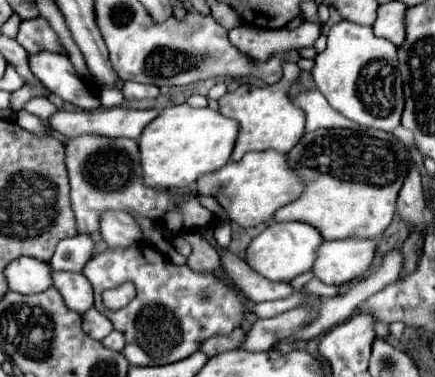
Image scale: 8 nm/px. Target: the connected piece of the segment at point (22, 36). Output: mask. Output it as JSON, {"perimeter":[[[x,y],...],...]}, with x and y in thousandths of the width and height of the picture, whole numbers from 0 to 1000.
{"perimeter":[[[78,45],[64,56],[46,61],[46,82],[37,109],[60,125],[60,135],[74,141],[92,141],[92,135],[147,135],[147,119],[138,114],[133,88],[110,66],[110,56],[101,45]]]}

